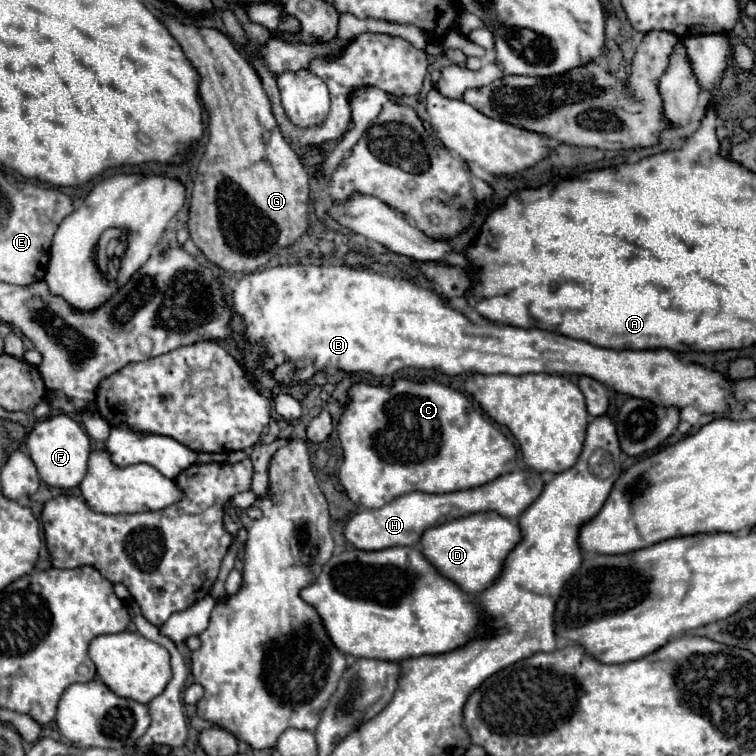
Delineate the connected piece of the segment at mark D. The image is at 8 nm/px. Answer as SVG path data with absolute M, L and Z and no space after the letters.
M480 512L424 530L420 546L426 560L444 578L452 580L466 594L478 594L498 578L504 558L516 546L518 540L520 528L516 522L502 518L496 512Z

